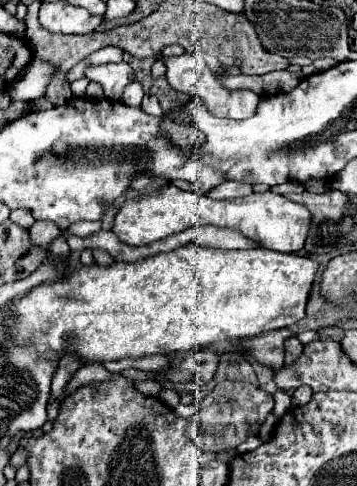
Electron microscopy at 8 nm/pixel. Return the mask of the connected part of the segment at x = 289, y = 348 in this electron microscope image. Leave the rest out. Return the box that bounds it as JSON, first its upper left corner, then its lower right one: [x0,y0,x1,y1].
[285,337,303,365]

